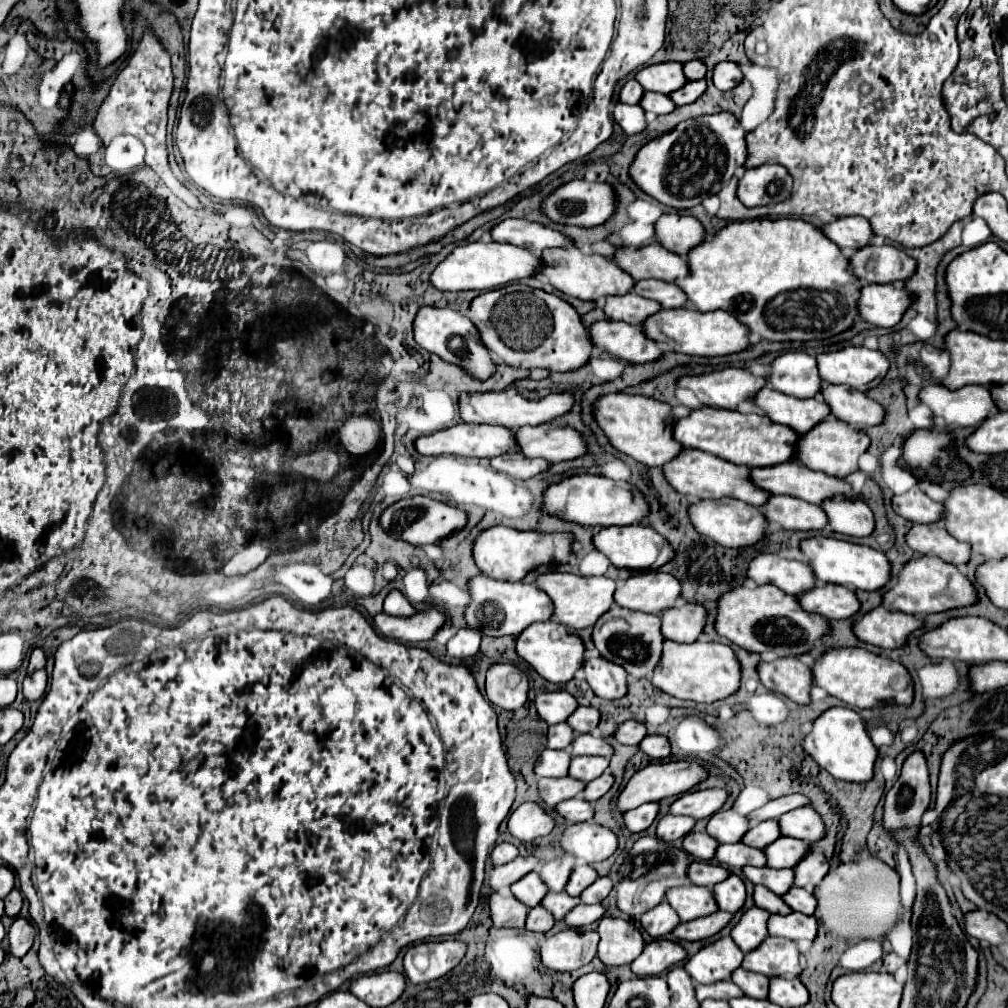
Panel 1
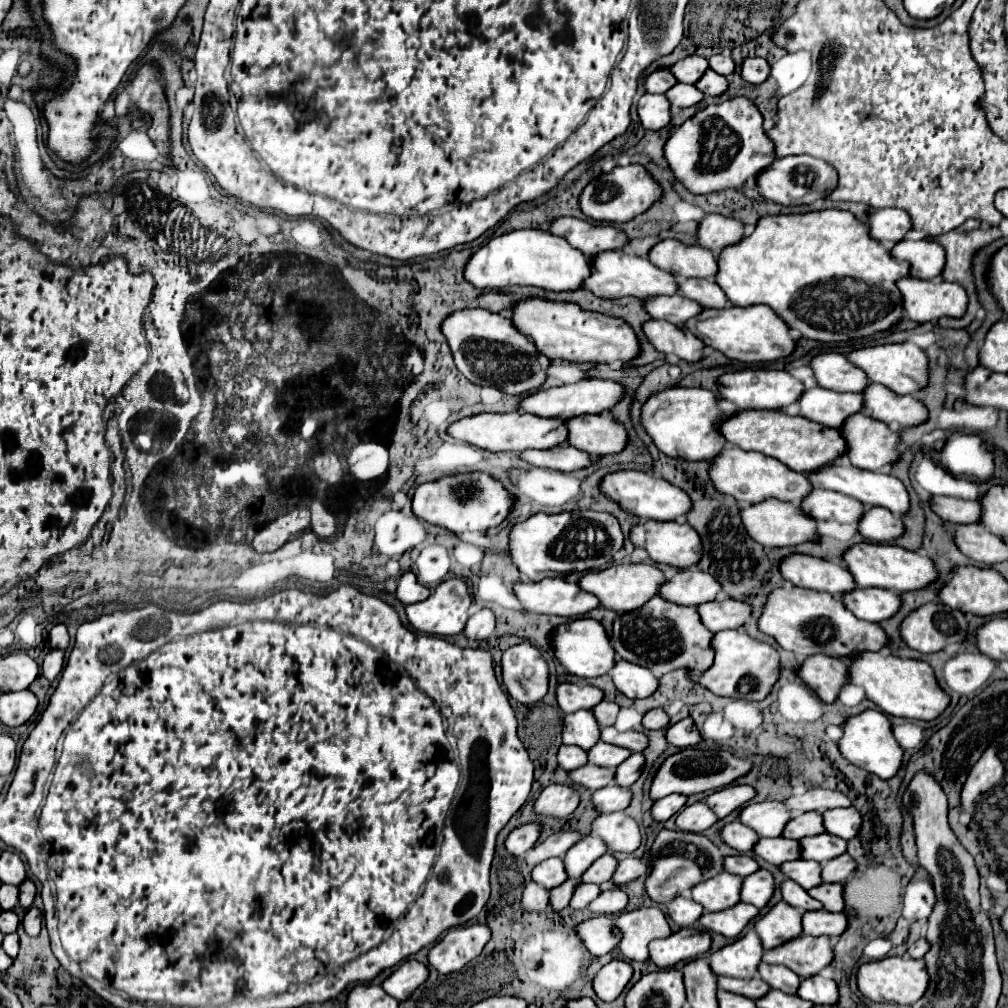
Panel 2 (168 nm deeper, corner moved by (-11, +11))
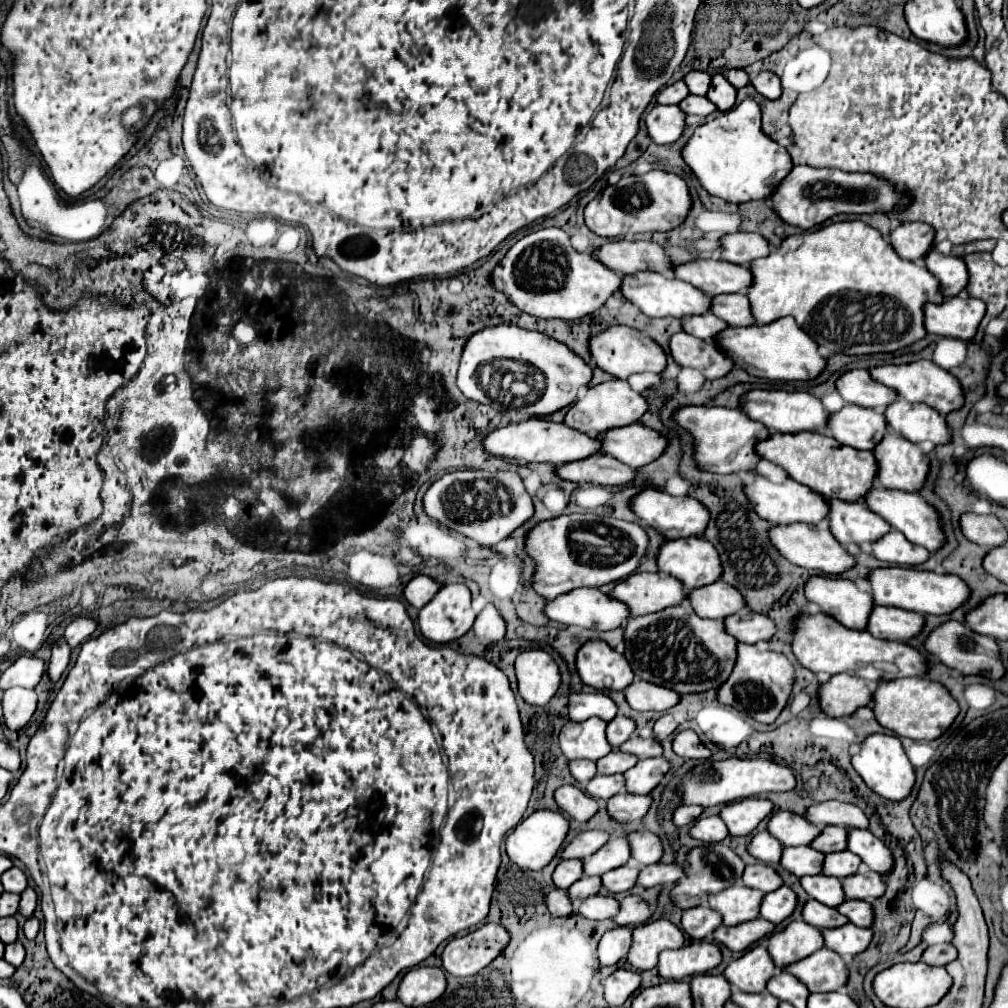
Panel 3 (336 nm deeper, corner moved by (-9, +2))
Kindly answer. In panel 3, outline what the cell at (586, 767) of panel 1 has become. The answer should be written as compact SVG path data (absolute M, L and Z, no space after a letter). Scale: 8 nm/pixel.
M610 751L608 755L604 755L602 759L596 761L598 775L626 773L636 761L638 761L638 757L634 757L634 755L630 755L630 753L614 753L614 751Z

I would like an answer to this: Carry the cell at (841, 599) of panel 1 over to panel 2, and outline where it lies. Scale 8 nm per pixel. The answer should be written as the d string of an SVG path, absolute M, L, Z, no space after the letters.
M856 588L856 592L850 592L848 596L842 596L842 598L846 608L856 618L866 622L888 620L902 606L900 594L892 590L880 590L880 588Z

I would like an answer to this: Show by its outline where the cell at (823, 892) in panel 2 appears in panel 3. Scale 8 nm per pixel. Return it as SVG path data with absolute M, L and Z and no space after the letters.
M846 899L836 909L838 909L838 913L846 915L850 923L854 923L858 927L870 927L870 923L872 923L872 907L866 901L850 901L850 899Z

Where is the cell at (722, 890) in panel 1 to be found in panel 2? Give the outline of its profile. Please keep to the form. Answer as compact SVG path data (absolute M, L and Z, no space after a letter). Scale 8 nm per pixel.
M760 870L754 876L744 878L744 892L742 892L742 902L754 904L758 908L764 908L772 894L774 894L774 876L768 870Z

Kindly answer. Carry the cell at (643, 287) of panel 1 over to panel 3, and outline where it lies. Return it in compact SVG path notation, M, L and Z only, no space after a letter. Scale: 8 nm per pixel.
M738 293L738 295L718 295L718 297L712 297L712 303L710 303L710 311L720 317L722 321L726 321L728 325L738 325L738 327L746 327L746 325L752 325L754 319L750 315L750 305L748 305L748 299Z

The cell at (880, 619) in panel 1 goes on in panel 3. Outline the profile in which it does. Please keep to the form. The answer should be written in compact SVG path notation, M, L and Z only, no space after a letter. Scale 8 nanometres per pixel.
M946 621L942 625L938 625L926 639L924 639L924 649L930 655L936 655L944 665L962 671L964 675L988 675L992 679L998 679L1004 675L1004 665L998 657L998 645L992 637L986 635L978 635L972 629L968 629L964 623L958 621Z

